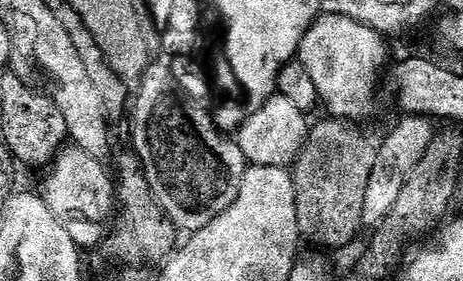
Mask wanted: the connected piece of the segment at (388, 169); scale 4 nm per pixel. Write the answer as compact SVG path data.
M406 115L400 120L401 122L393 130L391 128L382 139L377 162L369 179L362 216L363 226L367 228L380 226L382 220L390 214L391 208L403 192L407 177L411 176L411 172L419 165L420 160L423 160L435 137L435 129L432 128L434 125L430 119L420 115Z

